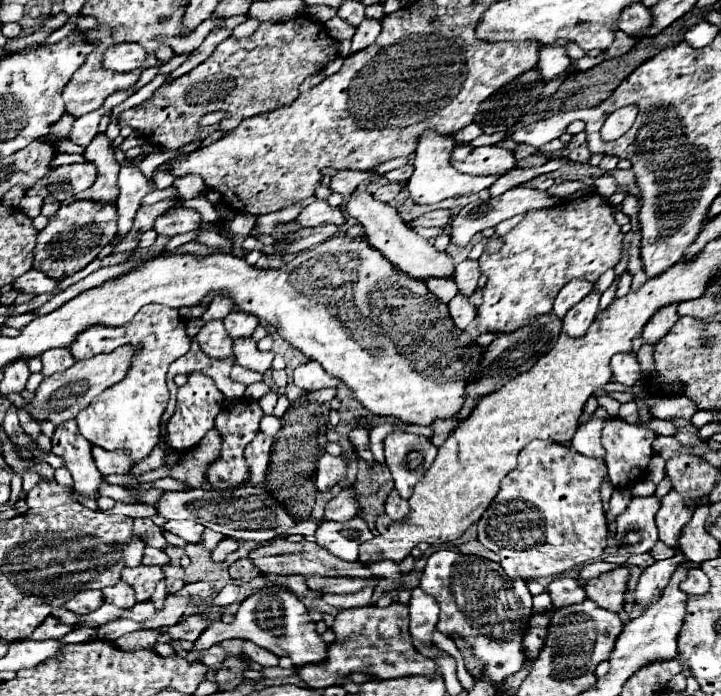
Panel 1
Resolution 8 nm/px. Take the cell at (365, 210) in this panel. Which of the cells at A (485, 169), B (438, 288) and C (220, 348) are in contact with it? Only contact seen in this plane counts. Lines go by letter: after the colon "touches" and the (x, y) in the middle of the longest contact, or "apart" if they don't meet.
A: apart
B: touches (438, 276)
C: apart

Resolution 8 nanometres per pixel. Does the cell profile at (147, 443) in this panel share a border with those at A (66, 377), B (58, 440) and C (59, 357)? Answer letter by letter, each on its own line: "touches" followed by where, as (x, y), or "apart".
A: touches (120, 379)
B: touches (81, 433)
C: touches (72, 354)

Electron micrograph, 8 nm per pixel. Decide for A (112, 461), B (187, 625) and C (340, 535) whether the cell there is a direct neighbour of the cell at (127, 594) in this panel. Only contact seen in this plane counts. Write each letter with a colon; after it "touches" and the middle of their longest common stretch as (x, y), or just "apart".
A: apart
B: apart
C: apart

